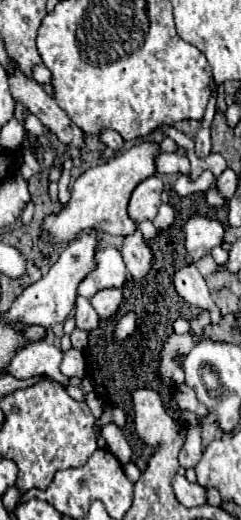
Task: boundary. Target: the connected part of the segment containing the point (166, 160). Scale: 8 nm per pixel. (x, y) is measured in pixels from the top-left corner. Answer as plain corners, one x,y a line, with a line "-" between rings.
162,153
154,159
154,167
156,167
156,173
160,174
188,174
190,172
190,161
184,155

